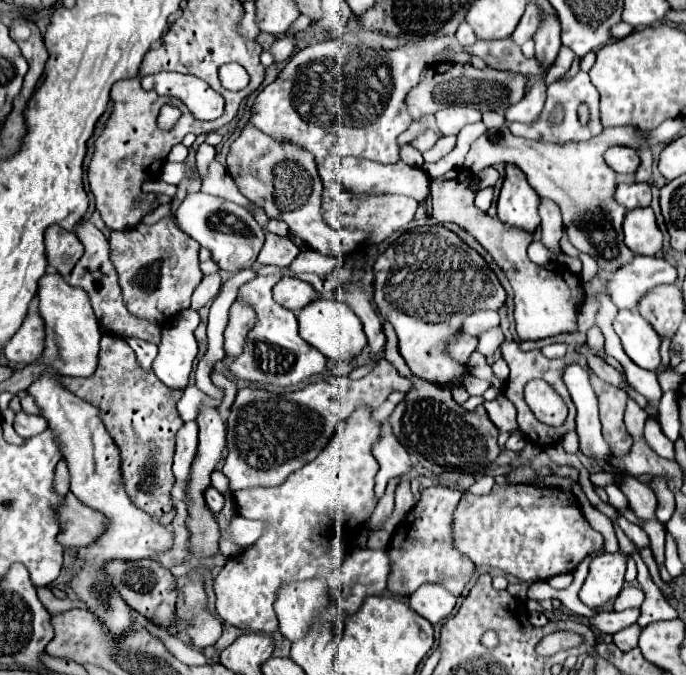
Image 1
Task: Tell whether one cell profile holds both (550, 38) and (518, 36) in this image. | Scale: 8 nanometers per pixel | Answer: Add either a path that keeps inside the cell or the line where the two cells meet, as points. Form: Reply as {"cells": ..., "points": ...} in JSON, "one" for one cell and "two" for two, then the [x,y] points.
{"cells":"two","points":[[533,39],[535,32],[538,32],[540,26],[541,13]]}

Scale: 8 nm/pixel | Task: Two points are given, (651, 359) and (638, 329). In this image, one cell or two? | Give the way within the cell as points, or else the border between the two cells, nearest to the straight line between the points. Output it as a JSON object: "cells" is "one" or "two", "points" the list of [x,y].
{"cells":"one","points":[[639,345]]}

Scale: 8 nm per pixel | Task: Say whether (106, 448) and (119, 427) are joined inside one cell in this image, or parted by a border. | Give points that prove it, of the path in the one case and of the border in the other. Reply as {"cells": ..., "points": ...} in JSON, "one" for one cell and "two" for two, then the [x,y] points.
{"cells":"two","points":[[75,396],[93,403],[100,410],[100,417],[120,450],[123,482],[126,493],[130,498]]}

